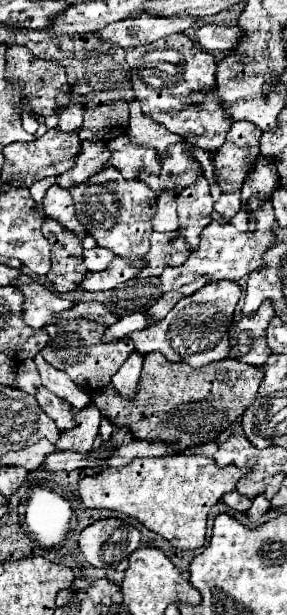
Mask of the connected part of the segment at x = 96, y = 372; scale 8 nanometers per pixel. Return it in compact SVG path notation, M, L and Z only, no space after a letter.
M53 320L45 326L45 332L49 334L49 342L41 350L41 356L53 368L65 372L85 392L95 392L103 388L103 384L111 382L111 376L121 368L121 364L131 354L131 350L135 350L129 338L103 344L101 336L105 328L101 324L91 324L91 320L61 320L61 322Z

